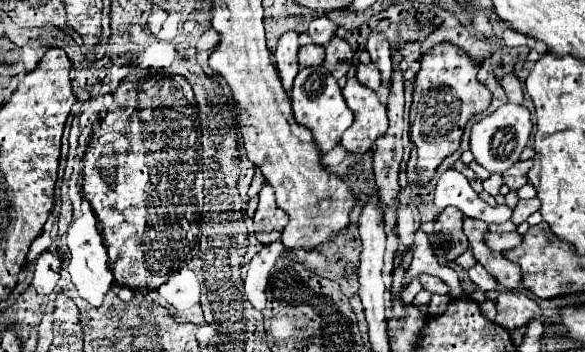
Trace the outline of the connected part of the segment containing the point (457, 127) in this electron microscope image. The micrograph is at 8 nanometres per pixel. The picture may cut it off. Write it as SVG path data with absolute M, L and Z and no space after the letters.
M440 43L438 47L432 47L424 57L422 57L422 69L416 75L416 89L414 89L414 101L410 107L410 139L416 145L416 153L410 153L408 159L408 183L410 185L426 185L428 181L432 181L438 165L452 155L454 151L458 151L460 141L462 141L462 133L466 123L478 115L484 113L492 101L492 93L476 81L476 73L478 73L478 65L470 63L468 55L462 55L462 51L458 51L458 47L454 47L452 43Z

